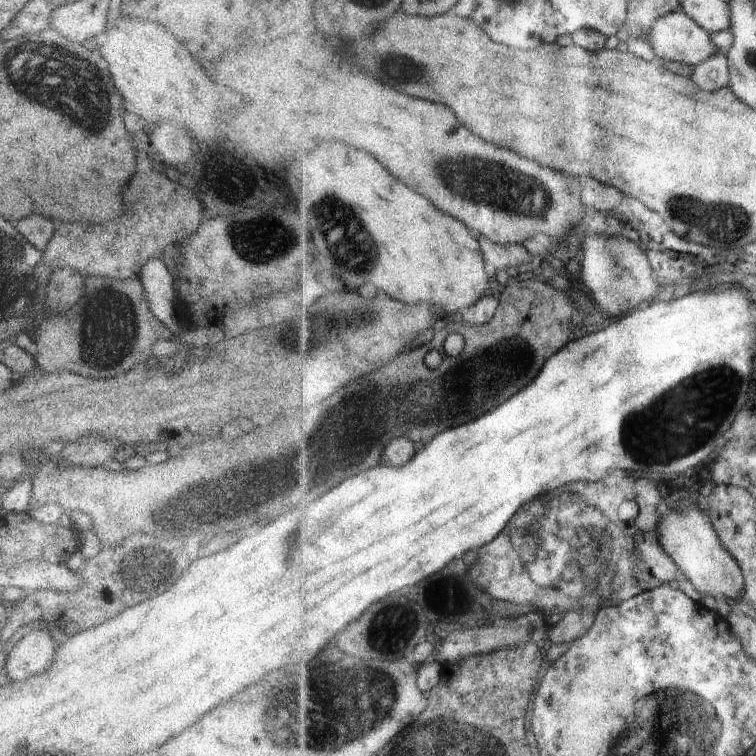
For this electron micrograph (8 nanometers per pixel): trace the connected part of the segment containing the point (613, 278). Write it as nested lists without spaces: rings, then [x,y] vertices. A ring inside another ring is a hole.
[[[590,235],[586,252],[581,259],[584,268],[583,282],[590,284],[598,302],[614,316],[622,316],[638,308],[640,304],[652,302],[660,296],[660,284],[654,278],[654,268],[648,260],[648,254],[628,238]]]

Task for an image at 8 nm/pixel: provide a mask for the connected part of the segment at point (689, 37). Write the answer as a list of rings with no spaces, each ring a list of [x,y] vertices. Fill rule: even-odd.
[[[681,10],[660,18],[655,23],[647,41],[652,46],[657,61],[674,61],[696,68],[721,52],[721,49],[714,44],[710,34],[684,10]]]

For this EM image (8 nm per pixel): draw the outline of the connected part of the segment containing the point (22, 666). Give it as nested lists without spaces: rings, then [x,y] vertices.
[[[29,628],[24,638],[12,648],[10,653],[6,653],[7,676],[13,681],[24,681],[32,676],[43,674],[55,660],[60,645],[48,631]]]

